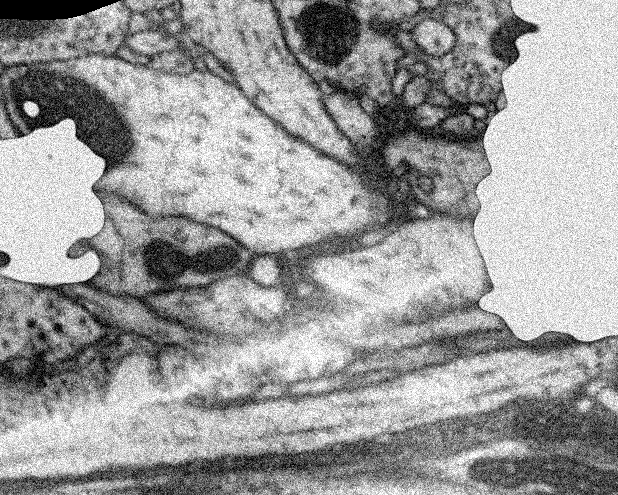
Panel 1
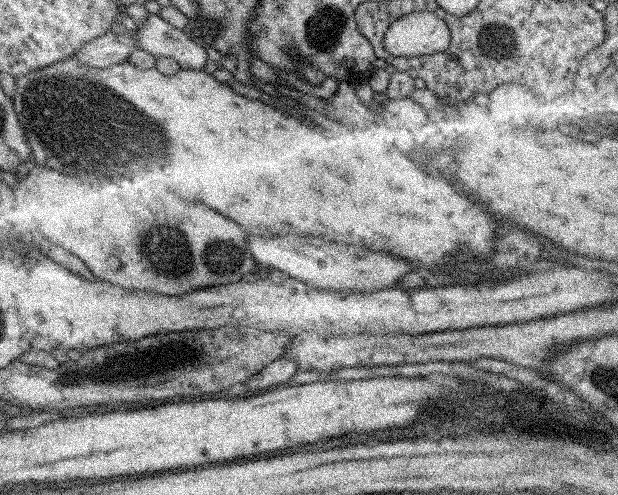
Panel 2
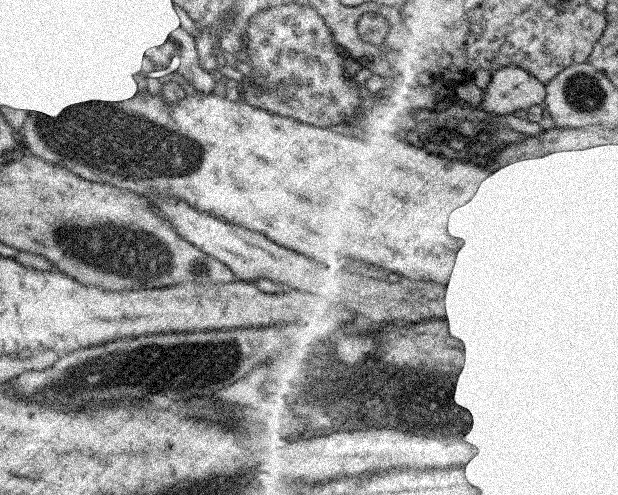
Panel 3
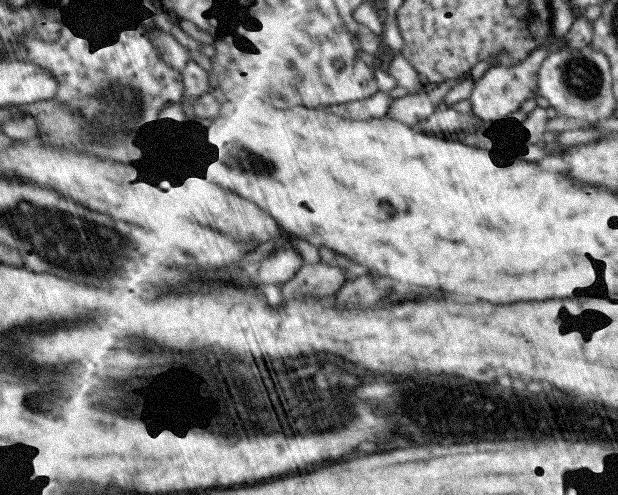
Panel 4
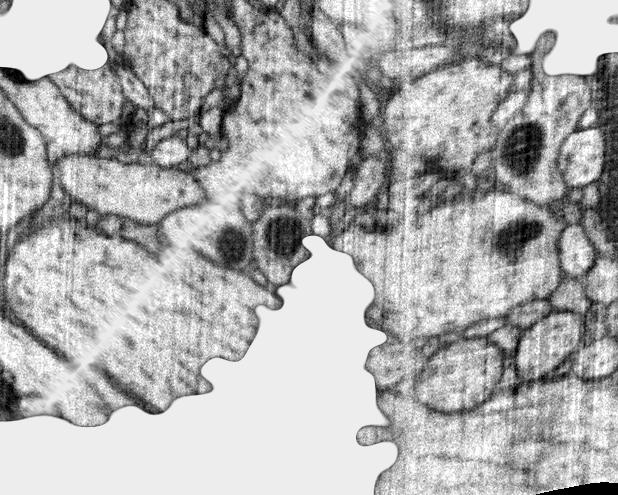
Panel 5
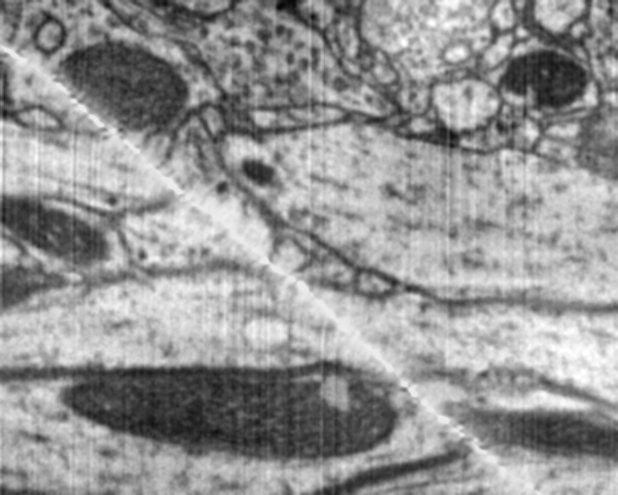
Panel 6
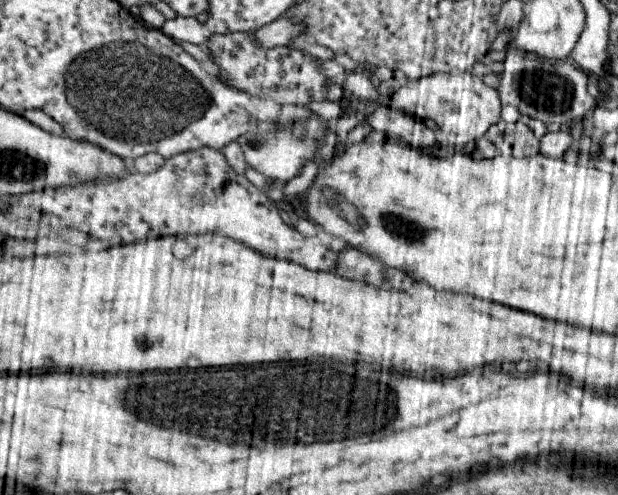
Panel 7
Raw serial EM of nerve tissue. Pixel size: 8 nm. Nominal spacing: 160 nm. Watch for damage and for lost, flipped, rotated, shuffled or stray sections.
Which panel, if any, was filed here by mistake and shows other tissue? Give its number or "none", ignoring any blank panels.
5

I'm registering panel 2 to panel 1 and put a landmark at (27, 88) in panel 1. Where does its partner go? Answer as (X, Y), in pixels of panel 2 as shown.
(27, 86)

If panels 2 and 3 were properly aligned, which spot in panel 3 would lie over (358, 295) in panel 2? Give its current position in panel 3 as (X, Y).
(348, 287)

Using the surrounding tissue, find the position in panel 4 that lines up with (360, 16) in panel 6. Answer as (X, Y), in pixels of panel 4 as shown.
(371, 12)

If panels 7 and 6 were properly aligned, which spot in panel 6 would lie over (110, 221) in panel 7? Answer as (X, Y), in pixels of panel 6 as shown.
(117, 226)

